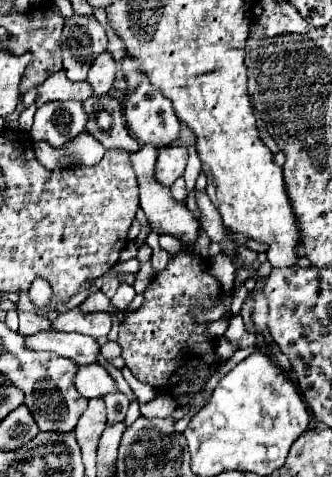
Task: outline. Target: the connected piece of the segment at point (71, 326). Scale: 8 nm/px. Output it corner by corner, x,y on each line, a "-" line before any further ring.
80,308
66,310
52,320
52,328
58,332
80,332
92,338
106,336
110,332
112,318
106,312
82,312

